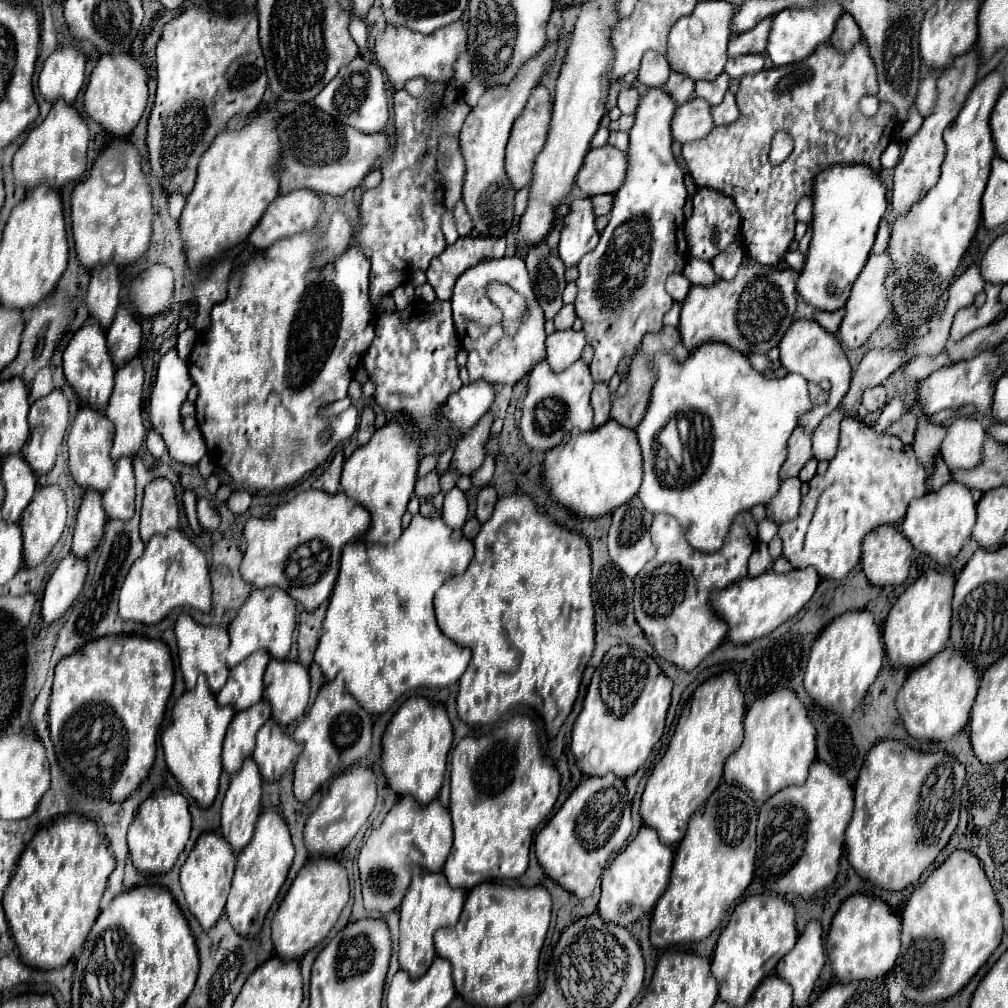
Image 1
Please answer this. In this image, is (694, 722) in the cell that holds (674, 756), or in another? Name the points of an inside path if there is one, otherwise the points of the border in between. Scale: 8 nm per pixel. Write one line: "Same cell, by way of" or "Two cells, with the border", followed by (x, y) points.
Same cell, by way of (682, 755)

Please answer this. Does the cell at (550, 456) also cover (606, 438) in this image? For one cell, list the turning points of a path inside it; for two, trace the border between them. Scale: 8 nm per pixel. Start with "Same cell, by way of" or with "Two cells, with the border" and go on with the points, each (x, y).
Same cell, by way of (557, 467)

